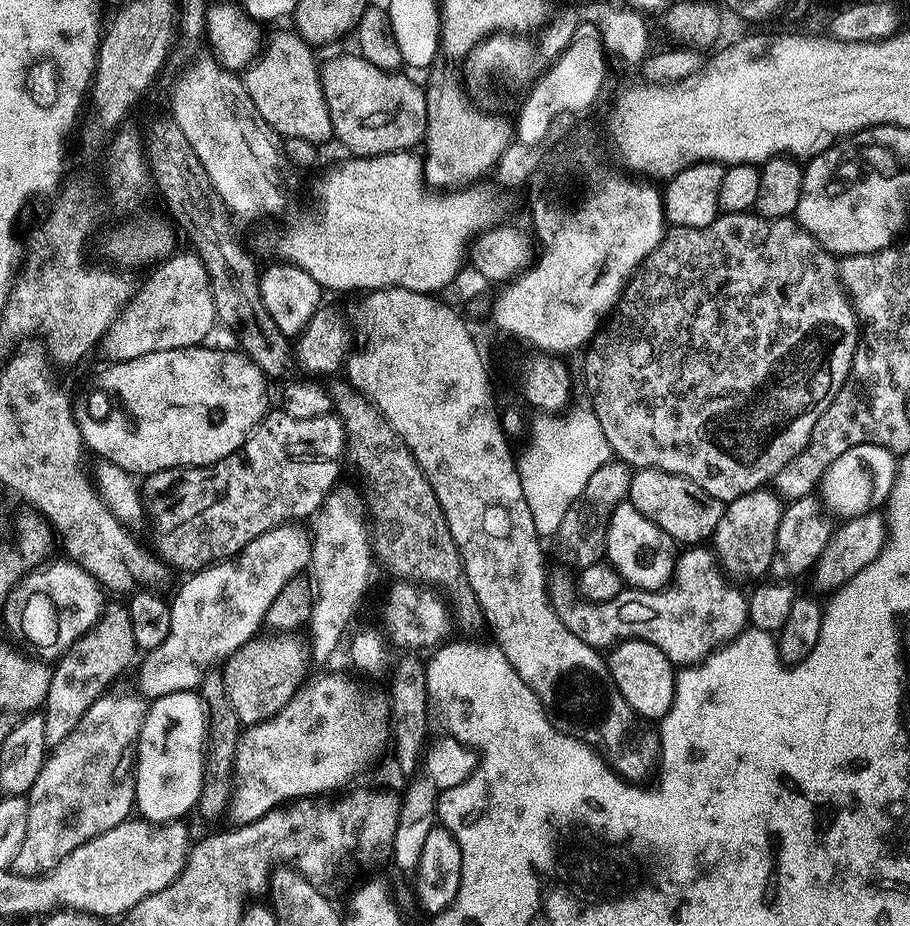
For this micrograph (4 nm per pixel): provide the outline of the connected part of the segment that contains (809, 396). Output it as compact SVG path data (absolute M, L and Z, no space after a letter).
M726 212L717 216L714 222L710 222L710 226L702 226L701 228L669 227L667 231L659 237L659 239L661 238L660 244L658 240L650 255L644 259L643 264L632 272L631 279L625 284L624 291L620 293L615 307L587 345L586 351L583 353L583 355L585 354L584 384L588 387L589 398L592 399L590 401L591 410L602 426L602 434L606 434L606 442L612 447L612 454L615 459L636 470L641 468L660 468L662 471L669 472L670 474L685 476L693 480L698 486L702 486L702 490L706 490L706 494L727 502L738 498L742 494L754 492L760 487L763 487L765 485L763 483L767 479L768 481L773 479L778 470L782 466L786 466L790 458L796 457L808 445L809 435L813 432L818 418L829 408L830 402L837 397L838 390L842 388L846 382L846 378L850 374L852 363L854 362L854 354L856 353L856 346L860 342L862 332L858 327L856 311L852 309L852 301L849 300L848 293L845 292L844 287L840 285L840 275L836 269L838 263L837 257L833 253L827 252L806 229L796 223L795 219L783 216L777 220L768 220L766 217L757 216L752 212Z

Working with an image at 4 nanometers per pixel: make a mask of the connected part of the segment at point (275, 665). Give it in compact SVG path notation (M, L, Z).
M296 634L264 635L253 636L222 664L230 706L234 706L234 714L238 714L244 726L268 720L282 706L286 706L286 702L290 702L292 695L302 687L309 675L310 652L305 641L303 644Z

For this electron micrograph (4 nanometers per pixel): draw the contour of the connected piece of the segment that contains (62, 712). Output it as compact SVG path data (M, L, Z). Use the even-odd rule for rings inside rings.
M109 603L100 613L100 620L85 633L81 640L74 641L72 647L57 659L60 661L54 664L52 668L50 690L46 694L42 705L44 729L49 745L60 744L62 738L66 738L66 734L70 734L70 730L74 730L78 726L78 722L86 714L88 707L111 689L108 687L127 670L128 663L132 659L135 661L137 656L138 649L134 642L134 630L130 630L130 614L127 607L123 603Z

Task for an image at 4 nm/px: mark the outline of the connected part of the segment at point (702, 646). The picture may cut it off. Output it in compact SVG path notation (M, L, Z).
M692 546L681 551L670 583L655 592L625 590L598 604L578 598L577 585L568 584L564 576L553 580L551 577L550 584L552 609L566 630L591 648L608 650L622 640L641 640L658 646L674 666L699 664L745 631L748 624L745 593L740 593L736 589L739 587L726 579L713 549L708 546Z

